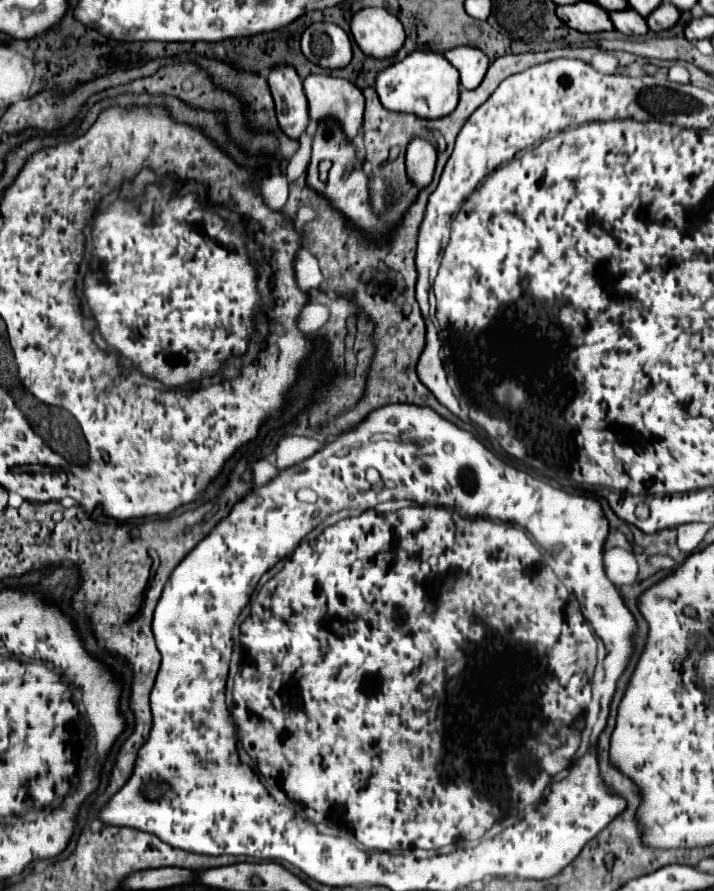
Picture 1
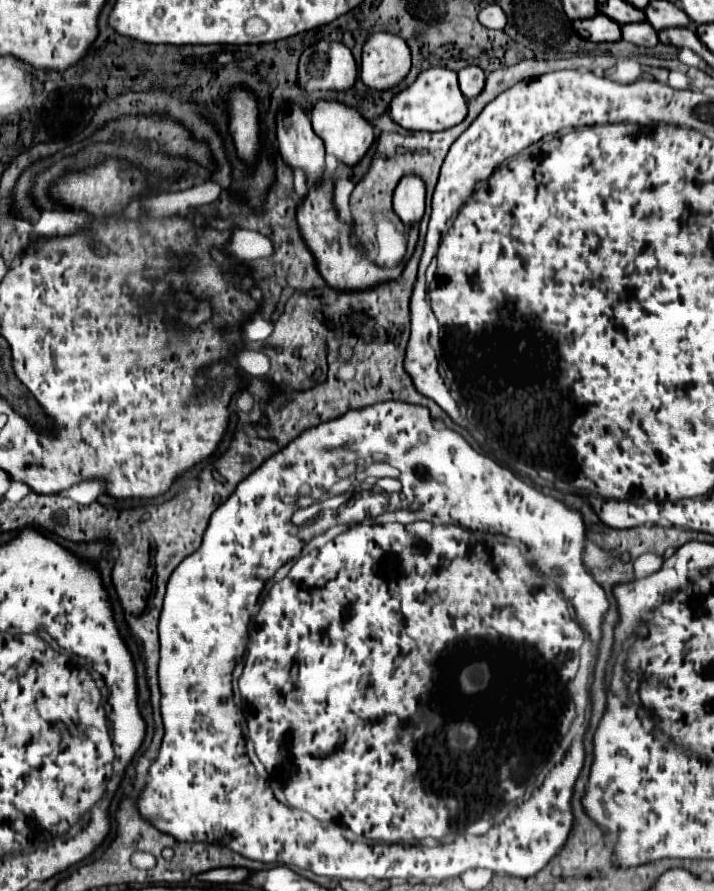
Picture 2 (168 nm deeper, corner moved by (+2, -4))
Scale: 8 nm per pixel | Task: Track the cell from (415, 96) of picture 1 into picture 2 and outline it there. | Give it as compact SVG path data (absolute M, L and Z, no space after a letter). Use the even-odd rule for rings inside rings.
M431 68L419 74L419 78L391 100L393 120L407 130L439 132L457 126L467 116L467 100L459 90L457 74L447 68Z

